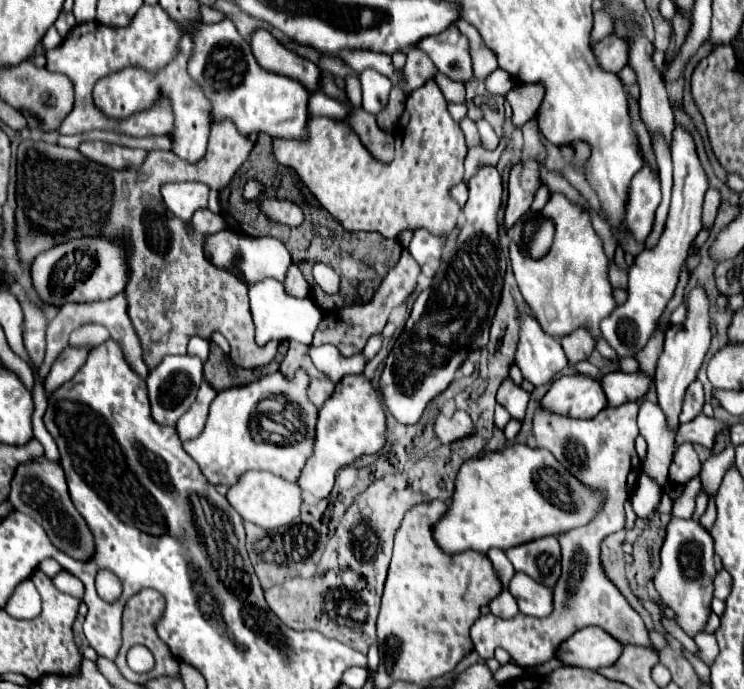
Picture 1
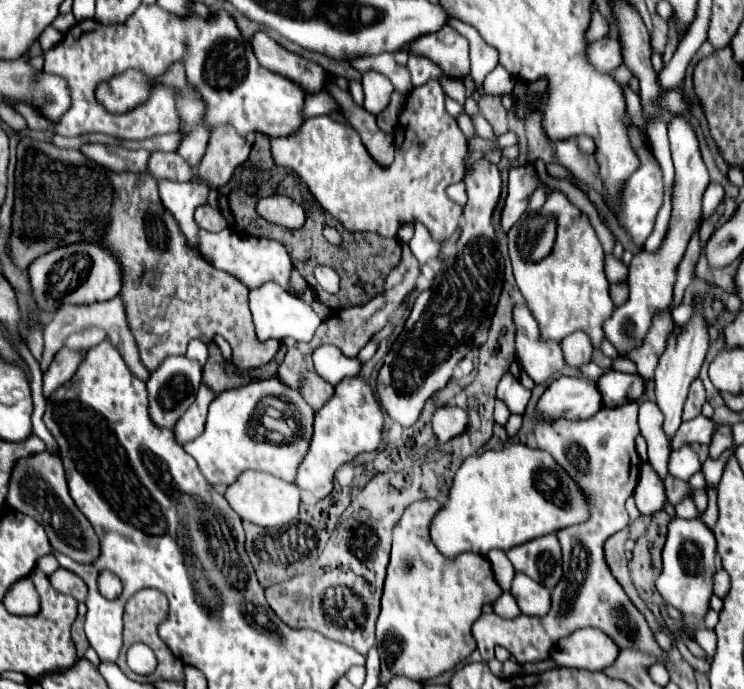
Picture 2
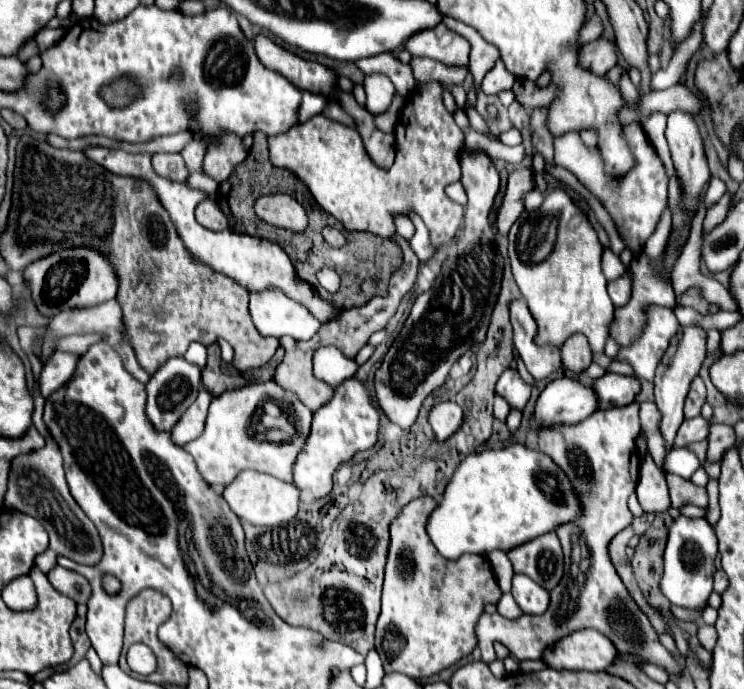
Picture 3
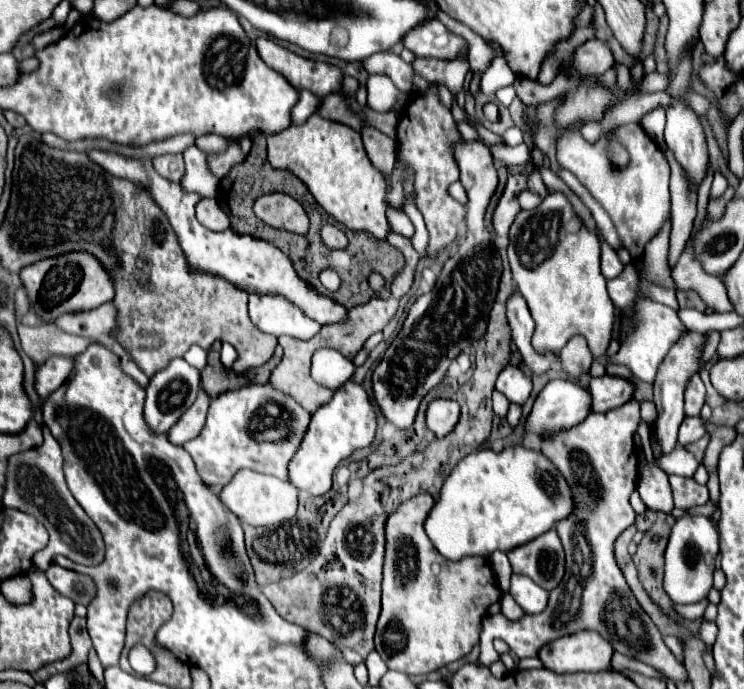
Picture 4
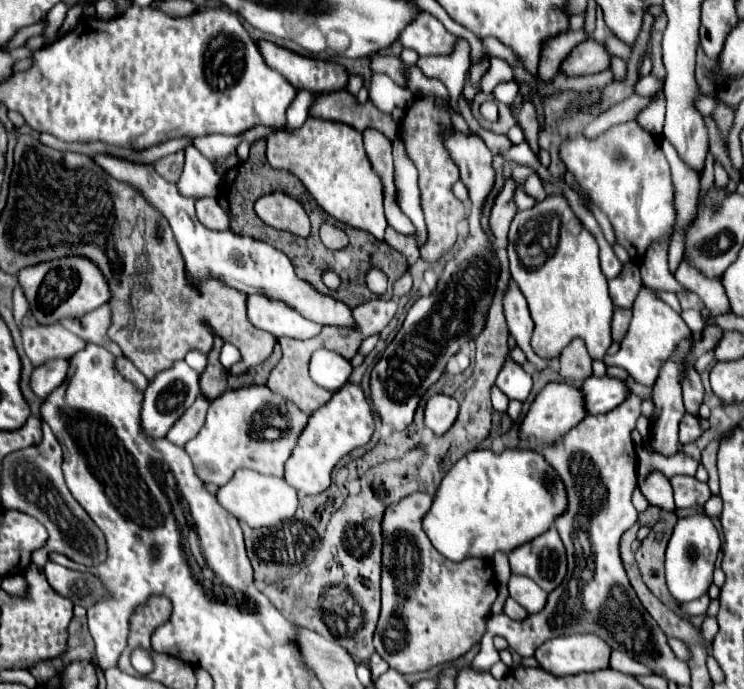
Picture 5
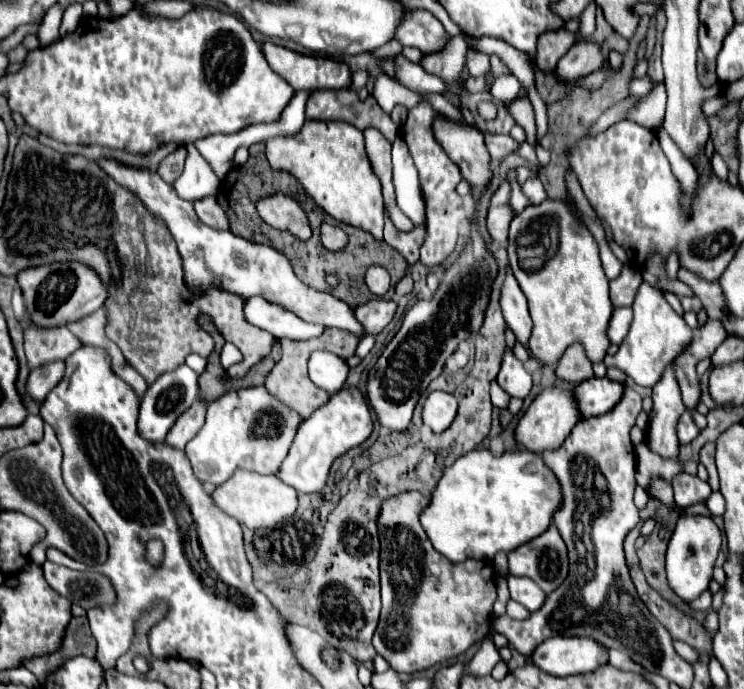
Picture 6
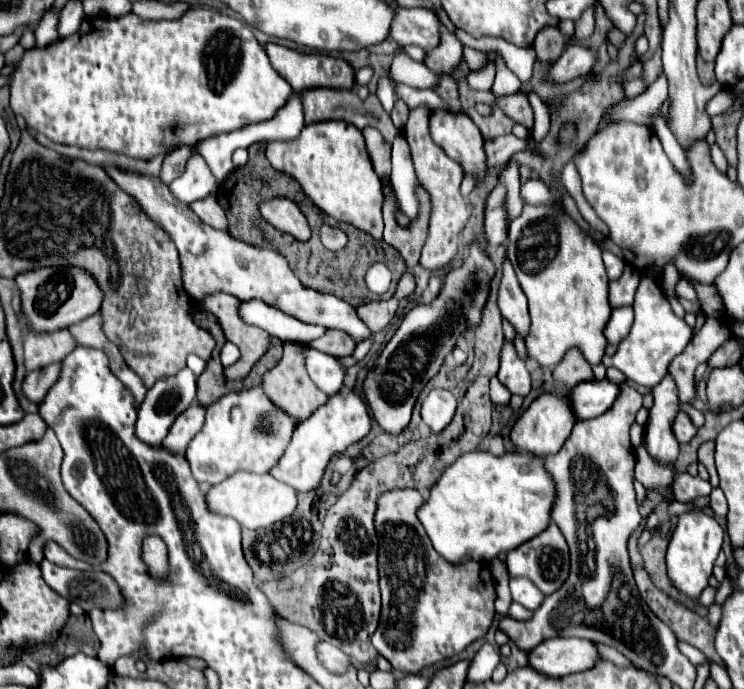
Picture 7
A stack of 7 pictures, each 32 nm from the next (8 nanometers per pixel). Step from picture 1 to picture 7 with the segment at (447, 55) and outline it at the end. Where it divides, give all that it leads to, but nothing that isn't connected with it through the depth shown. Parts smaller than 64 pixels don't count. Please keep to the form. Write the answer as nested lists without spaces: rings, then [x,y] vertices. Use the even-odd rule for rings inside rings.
[[[396,4],[396,20],[392,20],[390,36],[400,46],[416,44],[424,50],[438,46],[438,22],[432,10],[426,8],[402,8]]]

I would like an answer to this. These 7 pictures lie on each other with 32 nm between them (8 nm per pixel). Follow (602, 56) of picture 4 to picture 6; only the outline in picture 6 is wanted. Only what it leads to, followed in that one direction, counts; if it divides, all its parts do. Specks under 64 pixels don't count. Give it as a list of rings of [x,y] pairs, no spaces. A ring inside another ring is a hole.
[[[580,40],[558,60],[554,76],[560,82],[570,82],[596,72],[600,66],[602,66],[600,46]]]

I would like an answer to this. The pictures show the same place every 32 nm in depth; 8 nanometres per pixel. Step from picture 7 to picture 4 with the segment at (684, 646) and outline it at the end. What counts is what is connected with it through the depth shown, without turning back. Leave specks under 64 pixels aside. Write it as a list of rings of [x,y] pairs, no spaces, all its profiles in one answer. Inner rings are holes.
[[[664,636],[664,642],[668,648],[670,648],[671,652],[675,655],[675,657],[683,661],[684,660],[684,649],[681,645],[681,642],[675,636]]]

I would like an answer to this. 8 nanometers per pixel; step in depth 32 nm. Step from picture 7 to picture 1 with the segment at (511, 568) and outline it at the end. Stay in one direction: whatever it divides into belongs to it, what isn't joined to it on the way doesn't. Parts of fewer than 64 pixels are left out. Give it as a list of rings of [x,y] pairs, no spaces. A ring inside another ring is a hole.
[[[538,538],[506,550],[516,572],[524,572],[536,582],[554,588],[560,578],[560,544],[556,538]]]

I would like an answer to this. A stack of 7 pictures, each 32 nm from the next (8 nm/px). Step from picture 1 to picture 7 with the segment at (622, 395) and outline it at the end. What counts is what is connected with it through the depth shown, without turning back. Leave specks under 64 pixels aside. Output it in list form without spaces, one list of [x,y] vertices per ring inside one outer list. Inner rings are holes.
[[[608,380],[582,382],[566,394],[566,398],[572,404],[576,420],[588,420],[600,416],[612,406],[616,396],[618,396],[618,386]]]

